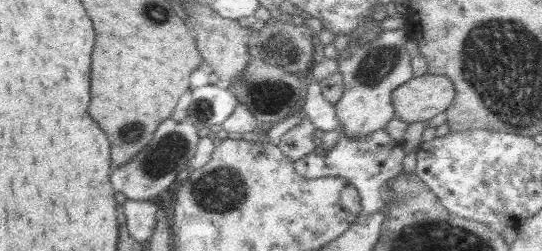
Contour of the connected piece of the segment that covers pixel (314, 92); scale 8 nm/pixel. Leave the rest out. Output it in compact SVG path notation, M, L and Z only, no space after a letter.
M306 79L304 89L306 95L302 109L316 130L332 132L339 127L339 120L334 104L327 102L320 92L323 83L314 83Z

